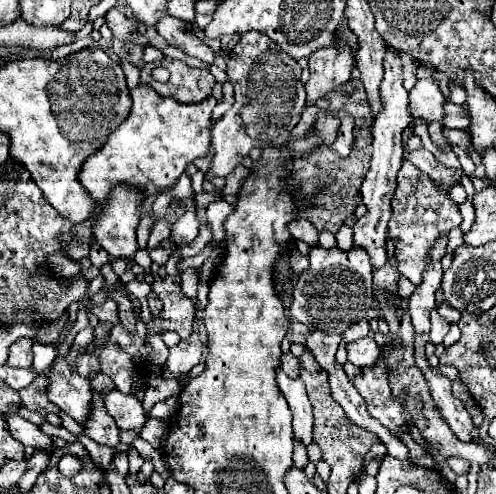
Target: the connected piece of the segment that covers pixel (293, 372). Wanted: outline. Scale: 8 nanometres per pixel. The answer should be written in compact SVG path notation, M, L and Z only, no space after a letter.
M286 353L286 355L282 355L282 369L286 371L286 375L288 377L298 377L298 369L300 369L300 363L298 363L298 359L292 355L292 353Z

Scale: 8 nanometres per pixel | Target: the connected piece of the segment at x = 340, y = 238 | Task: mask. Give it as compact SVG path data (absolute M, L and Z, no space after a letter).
M342 225L336 233L336 241L338 241L340 249L350 249L352 247L352 227Z

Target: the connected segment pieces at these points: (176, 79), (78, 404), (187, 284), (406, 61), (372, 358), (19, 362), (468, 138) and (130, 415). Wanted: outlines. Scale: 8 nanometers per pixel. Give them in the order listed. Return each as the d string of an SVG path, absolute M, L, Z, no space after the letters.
M164 57L160 65L170 71L168 83L158 83L152 77L152 69L158 67L158 63L146 63L142 69L142 77L140 77L142 83L152 85L160 95L174 97L180 103L198 103L212 93L214 77L210 75L210 71L188 67L184 61L176 61L170 57Z
M86 327L76 335L68 355L58 357L50 365L50 371L46 373L48 399L56 403L62 411L72 415L78 423L84 423L84 419L88 417L92 391L90 391L90 379L82 377L76 371L76 359L86 351L86 347L92 341L94 341L94 329Z
M190 267L182 273L182 289L186 291L188 297L196 299L196 291L198 291L198 269Z
M400 53L402 65L404 65L404 89L410 91L416 83L416 69L418 69L418 61L412 59L412 55L408 53Z
M364 337L360 341L352 341L346 345L348 361L358 367L372 367L380 357L380 347L374 337Z
M20 339L10 347L8 365L10 367L30 367L32 365L32 339Z
M442 127L442 133L446 137L446 141L452 145L452 147L460 147L462 151L476 151L474 143L472 143L472 135L464 129L448 129L448 127Z
M113 390L104 397L104 403L120 429L134 429L134 431L142 429L146 415L140 399L134 393L126 395Z

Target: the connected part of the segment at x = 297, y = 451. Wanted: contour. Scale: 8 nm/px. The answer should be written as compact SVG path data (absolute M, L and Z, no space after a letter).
M296 439L296 443L294 443L294 465L296 467L306 467L306 463L308 463L308 455L306 455L306 445L302 443L302 441L298 441Z

